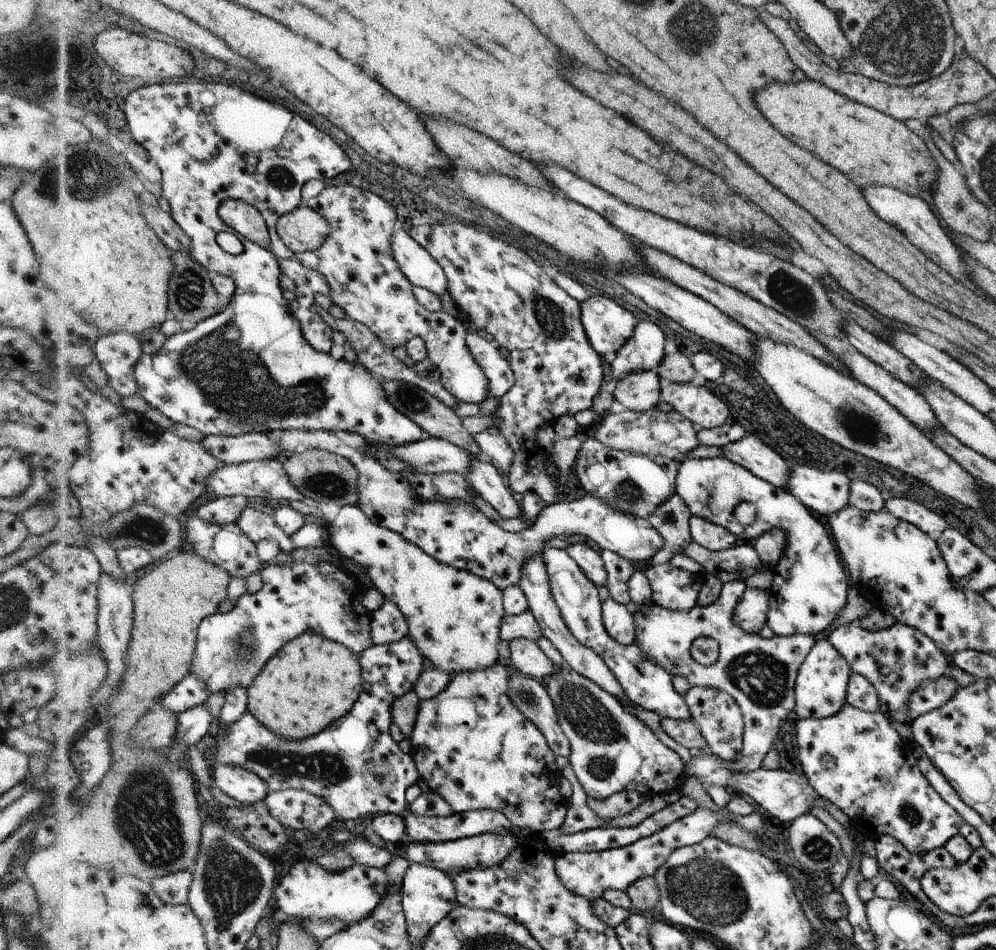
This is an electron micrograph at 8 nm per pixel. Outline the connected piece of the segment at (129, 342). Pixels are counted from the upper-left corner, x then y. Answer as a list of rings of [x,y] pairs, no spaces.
[[[126,331],[104,335],[95,352],[98,363],[107,370],[108,383],[122,397],[139,393],[137,364],[145,355],[139,335]]]

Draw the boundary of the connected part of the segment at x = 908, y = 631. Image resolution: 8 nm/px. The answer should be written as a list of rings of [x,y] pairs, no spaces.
[[[854,623],[837,627],[828,640],[847,660],[852,673],[861,674],[876,689],[879,710],[890,719],[912,722],[909,698],[925,679],[940,679],[950,667],[950,659],[926,633],[907,624],[894,623],[885,629],[870,631]]]

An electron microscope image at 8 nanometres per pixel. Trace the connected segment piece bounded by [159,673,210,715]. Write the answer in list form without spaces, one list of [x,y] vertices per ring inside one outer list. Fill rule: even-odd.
[[[192,673],[166,695],[163,704],[159,706],[181,715],[187,710],[205,705],[208,698],[210,698],[209,685]]]

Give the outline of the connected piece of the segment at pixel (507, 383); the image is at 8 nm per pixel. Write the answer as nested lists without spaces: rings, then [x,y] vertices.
[[[468,334],[468,347],[489,380],[488,396],[500,398],[515,384],[516,378],[509,359],[493,340],[489,342],[478,334]]]

